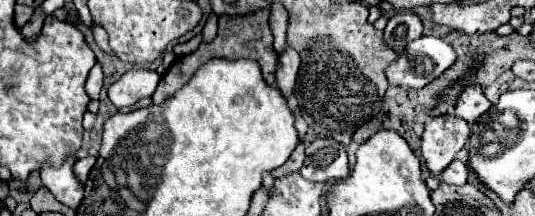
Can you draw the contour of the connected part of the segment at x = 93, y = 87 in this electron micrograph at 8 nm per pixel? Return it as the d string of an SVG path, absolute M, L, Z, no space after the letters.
M95 64L93 70L89 72L89 78L87 78L87 94L89 94L89 98L97 100L101 88L103 88L103 72L101 72L101 66Z

